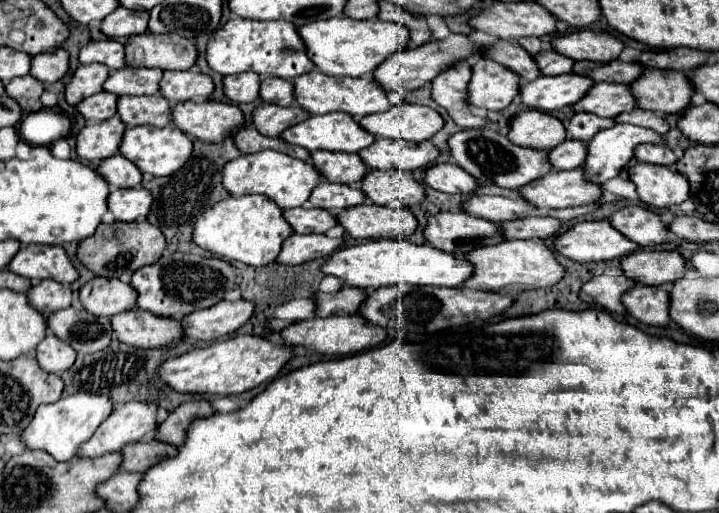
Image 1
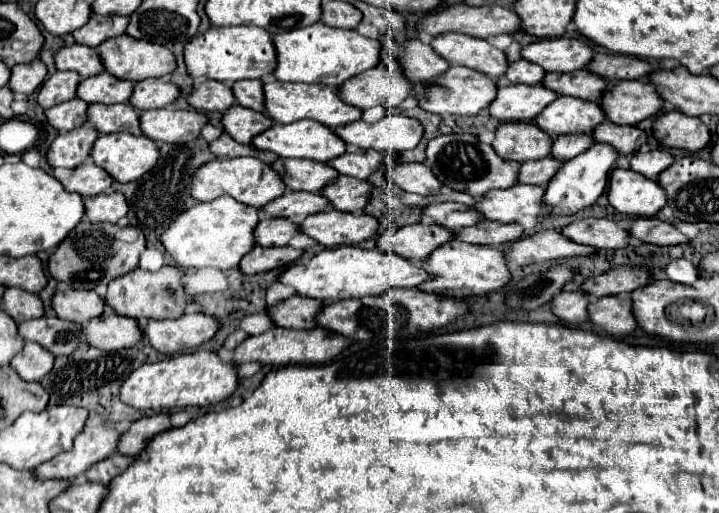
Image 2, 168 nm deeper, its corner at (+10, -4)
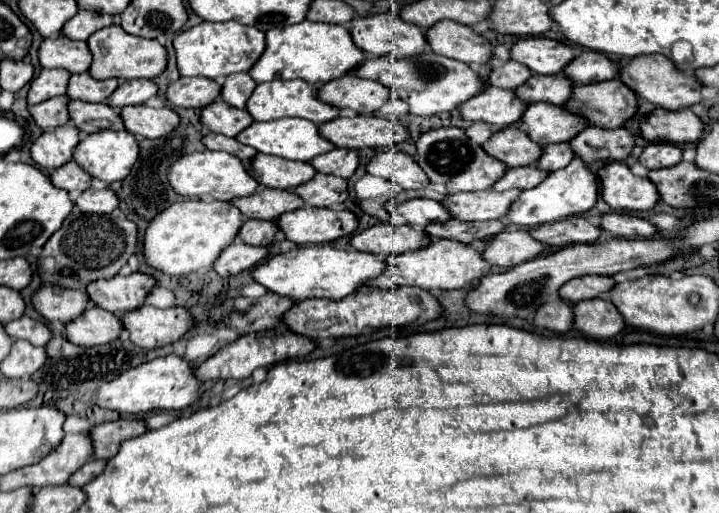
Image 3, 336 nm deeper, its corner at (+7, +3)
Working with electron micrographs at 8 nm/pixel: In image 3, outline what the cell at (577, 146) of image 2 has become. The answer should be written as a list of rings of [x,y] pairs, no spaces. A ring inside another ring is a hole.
[[[557,143],[557,145],[551,145],[551,147],[543,149],[543,155],[535,163],[535,167],[545,171],[545,173],[551,173],[551,171],[567,167],[571,163],[571,159],[573,159],[573,155],[571,155],[569,143],[563,143],[563,145]]]

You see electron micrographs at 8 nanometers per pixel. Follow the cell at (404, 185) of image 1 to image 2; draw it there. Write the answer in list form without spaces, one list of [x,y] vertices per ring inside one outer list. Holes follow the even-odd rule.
[[[338,176],[322,194],[330,200],[330,204],[336,210],[352,212],[352,214],[364,214],[364,208],[370,200],[372,184],[368,180]]]

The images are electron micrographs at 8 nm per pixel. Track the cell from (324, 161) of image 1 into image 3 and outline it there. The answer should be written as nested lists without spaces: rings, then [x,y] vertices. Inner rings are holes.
[[[259,153],[247,163],[247,169],[259,185],[271,189],[293,189],[301,183],[307,183],[315,175],[315,169],[309,163],[285,161],[273,155]]]

